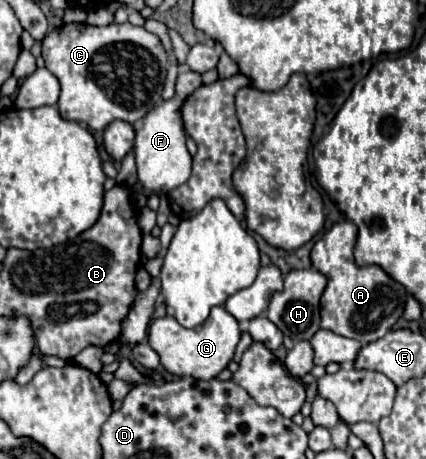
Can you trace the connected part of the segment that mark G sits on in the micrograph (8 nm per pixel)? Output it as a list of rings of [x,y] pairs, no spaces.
[[[213,306],[211,316],[195,328],[183,328],[173,316],[155,318],[149,326],[147,338],[149,338],[149,346],[159,354],[161,364],[165,366],[167,372],[175,376],[211,380],[231,362],[235,346],[241,338],[241,330],[239,330],[239,322],[225,308]]]

